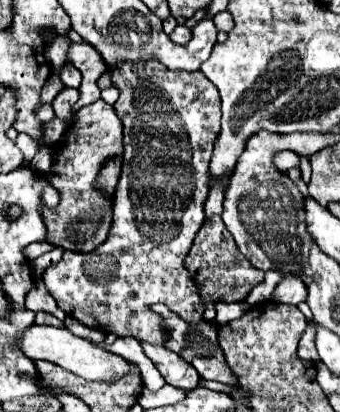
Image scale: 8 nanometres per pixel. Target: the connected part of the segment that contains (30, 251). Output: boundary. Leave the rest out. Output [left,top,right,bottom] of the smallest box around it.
[23,243,53,259]

